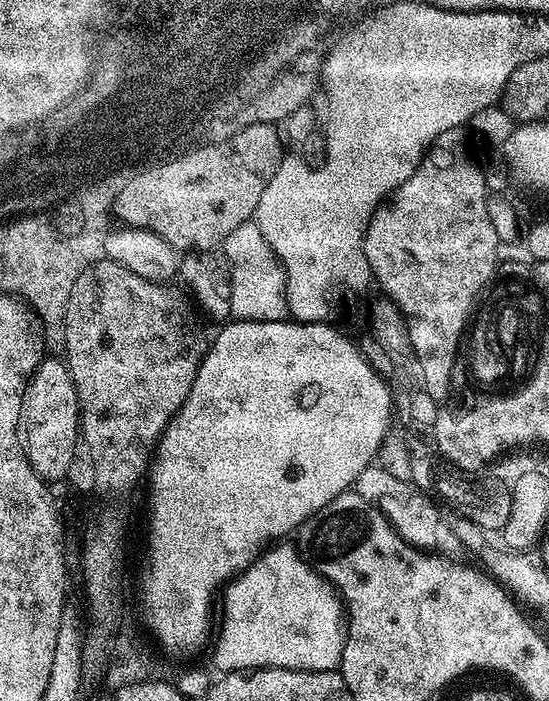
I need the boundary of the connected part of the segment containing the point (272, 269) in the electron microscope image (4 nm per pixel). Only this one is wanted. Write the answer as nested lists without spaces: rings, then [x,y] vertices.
[[[255,219],[242,222],[230,234],[233,245],[240,244],[240,260],[235,258],[228,261],[230,300],[229,310],[237,320],[253,320],[254,322],[274,322],[288,316],[286,302],[286,282],[284,270],[279,258],[272,253],[256,225]]]

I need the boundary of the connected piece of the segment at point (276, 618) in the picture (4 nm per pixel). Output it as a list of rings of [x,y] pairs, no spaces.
[[[276,542],[265,548],[243,572],[227,581],[223,592],[220,633],[212,648],[217,673],[261,668],[308,672],[339,669],[346,631],[342,601],[291,543]]]

